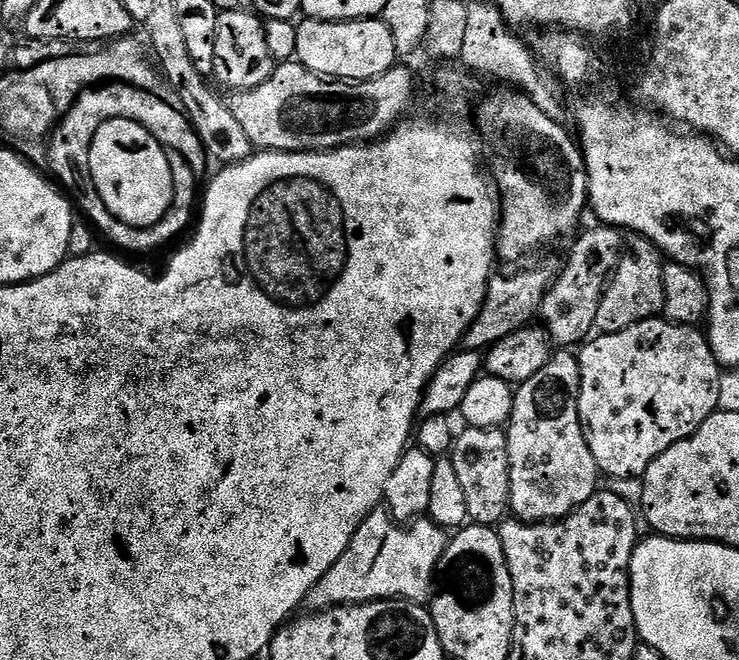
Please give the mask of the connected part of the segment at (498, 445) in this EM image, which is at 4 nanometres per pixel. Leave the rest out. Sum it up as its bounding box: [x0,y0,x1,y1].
[452,428,510,526]

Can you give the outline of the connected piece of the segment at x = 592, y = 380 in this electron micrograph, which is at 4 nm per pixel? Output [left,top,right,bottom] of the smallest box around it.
[578,318,722,480]

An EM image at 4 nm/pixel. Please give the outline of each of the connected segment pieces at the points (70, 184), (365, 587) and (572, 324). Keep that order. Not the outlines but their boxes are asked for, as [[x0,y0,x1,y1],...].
[[46,82,210,206],[303,510,449,613],[539,224,626,346]]

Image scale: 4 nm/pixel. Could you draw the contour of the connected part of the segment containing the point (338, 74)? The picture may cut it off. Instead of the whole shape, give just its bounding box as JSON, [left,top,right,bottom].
[295,19,398,82]

